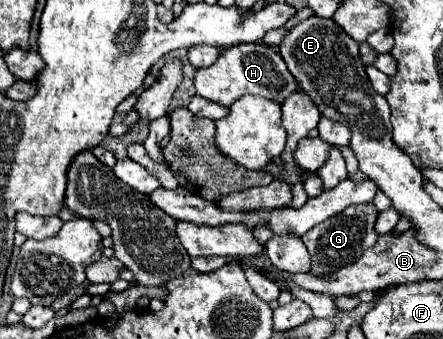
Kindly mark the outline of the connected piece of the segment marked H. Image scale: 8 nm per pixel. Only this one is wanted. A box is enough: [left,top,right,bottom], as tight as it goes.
[194,42,298,106]

